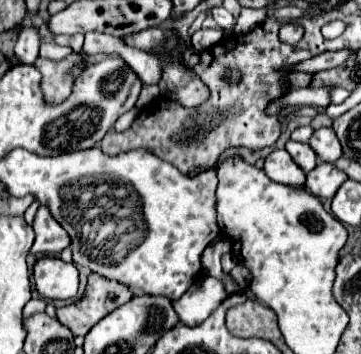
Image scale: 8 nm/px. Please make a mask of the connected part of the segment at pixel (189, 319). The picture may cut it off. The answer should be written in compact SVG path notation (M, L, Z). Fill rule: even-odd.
M203 276L194 282L180 300L172 302L178 318L188 326L204 322L227 297L222 282L212 276Z

